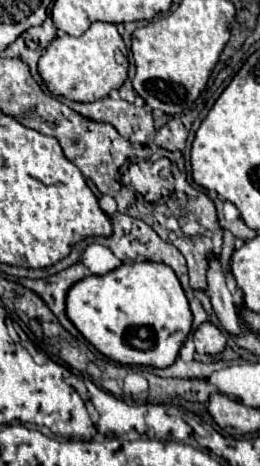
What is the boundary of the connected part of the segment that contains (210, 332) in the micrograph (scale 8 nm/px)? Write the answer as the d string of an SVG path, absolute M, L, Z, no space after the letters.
M202 323L200 329L192 335L192 339L200 355L216 355L216 353L222 353L226 347L224 333L212 323Z

